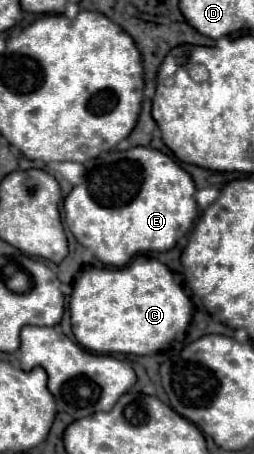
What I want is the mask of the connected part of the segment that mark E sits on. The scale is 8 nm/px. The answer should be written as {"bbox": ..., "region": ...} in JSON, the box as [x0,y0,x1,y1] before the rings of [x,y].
{"bbox":[65,147,197,267],"region":[[[131,147],[127,151],[107,151],[89,163],[83,183],[73,187],[65,197],[65,221],[75,239],[89,249],[101,263],[123,267],[129,259],[143,251],[169,251],[175,247],[193,225],[197,217],[197,203],[193,199],[195,183],[191,175],[181,169],[171,157],[149,147]]]}

